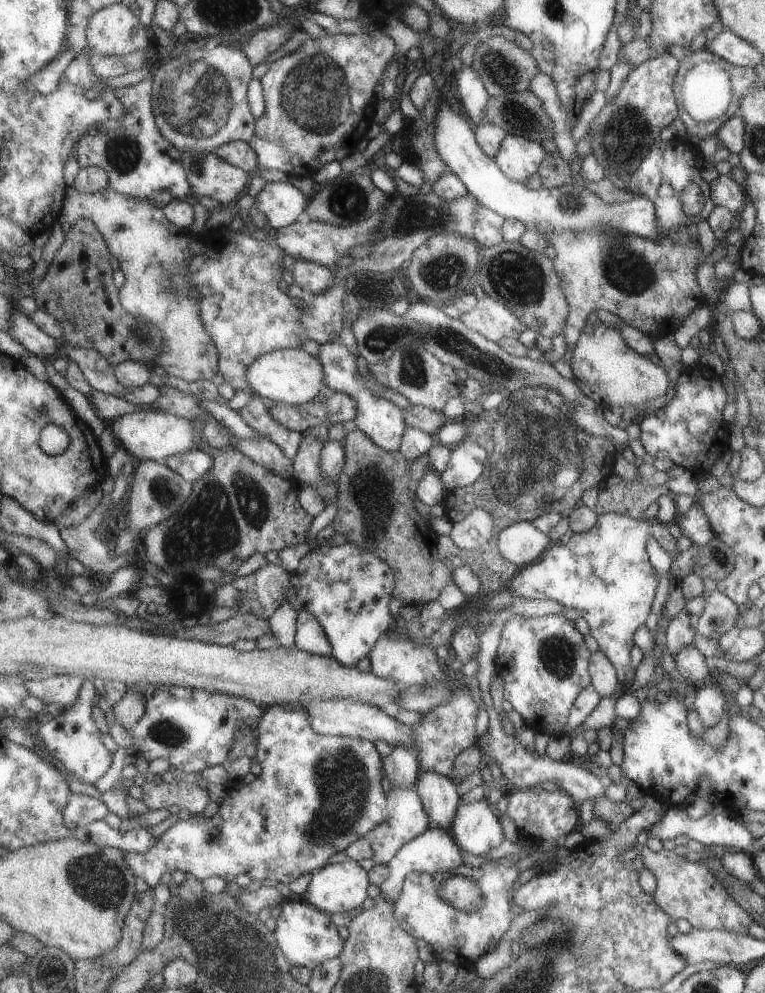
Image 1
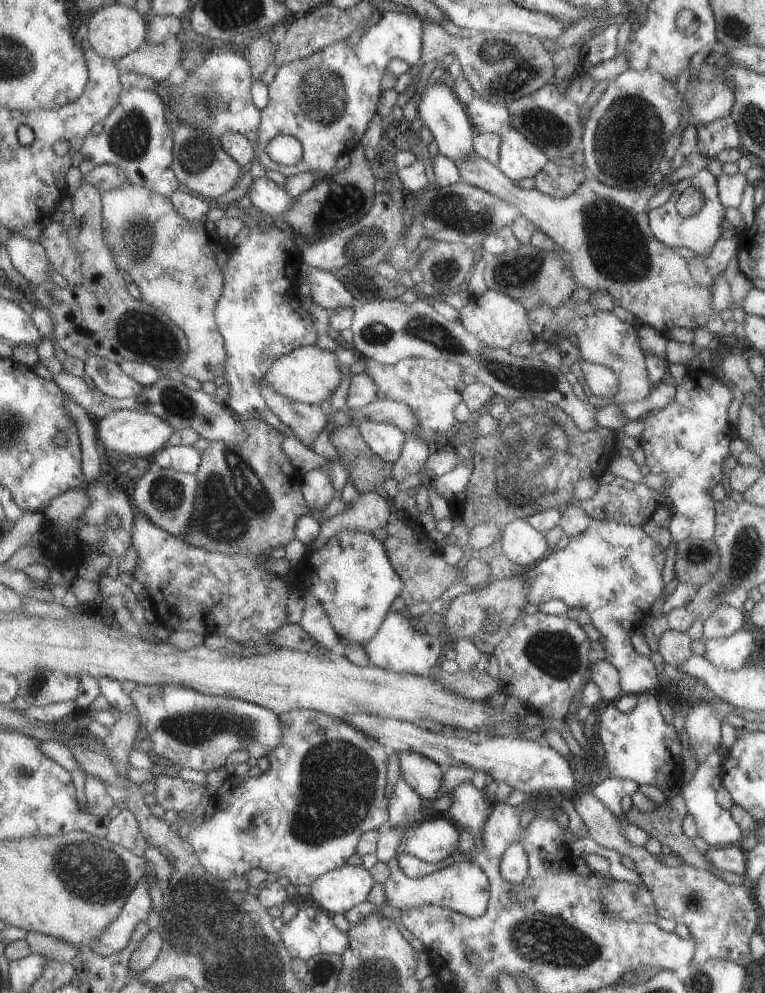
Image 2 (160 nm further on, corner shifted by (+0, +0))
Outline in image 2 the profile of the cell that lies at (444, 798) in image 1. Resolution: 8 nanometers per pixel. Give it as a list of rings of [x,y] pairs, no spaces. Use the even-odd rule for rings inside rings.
[[[399,753],[400,773],[411,784],[411,787],[424,800],[439,800],[437,793],[443,786],[445,774],[444,767],[441,767],[431,758],[425,758],[421,754]]]

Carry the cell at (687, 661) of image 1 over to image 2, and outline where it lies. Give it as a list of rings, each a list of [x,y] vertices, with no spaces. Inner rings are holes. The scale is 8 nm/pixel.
[[[667,631],[661,636],[658,651],[665,663],[681,671],[681,666],[693,656],[692,642],[687,633]]]

